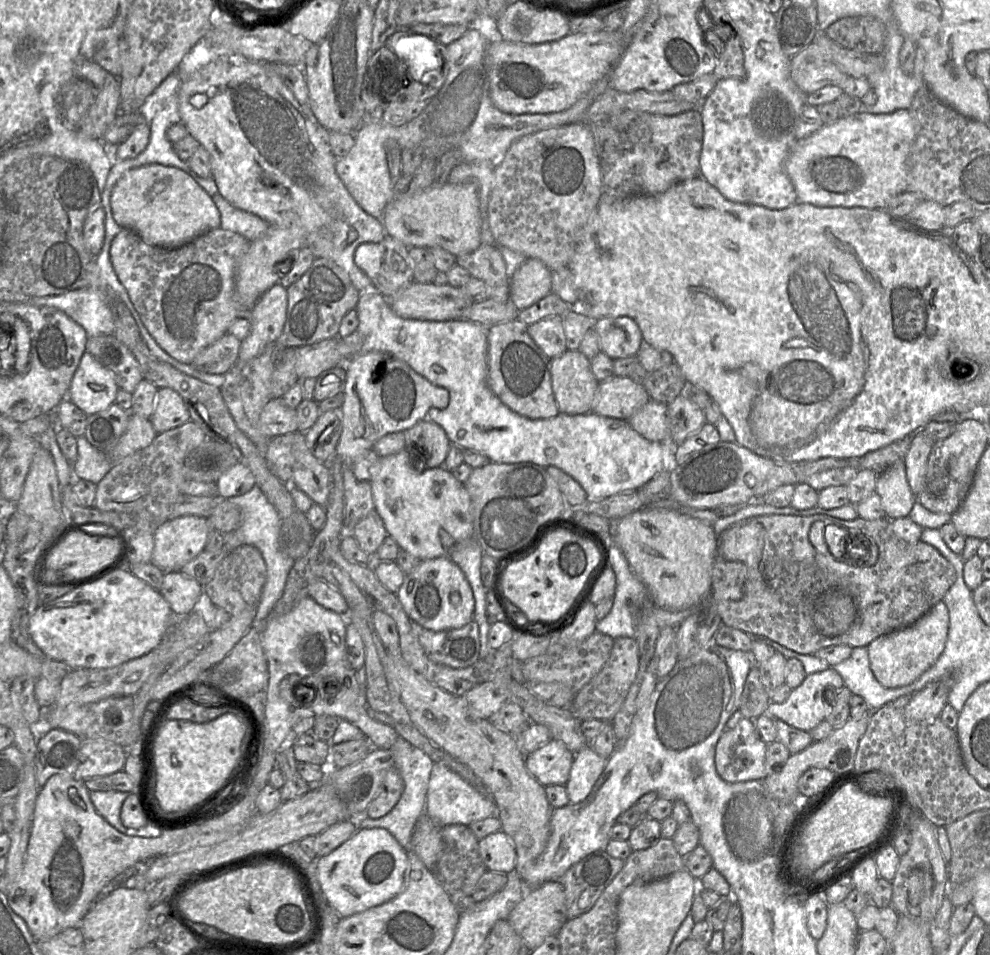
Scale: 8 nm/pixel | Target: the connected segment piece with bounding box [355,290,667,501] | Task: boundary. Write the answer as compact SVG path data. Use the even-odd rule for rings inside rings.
M376 290L363 292L355 310L359 319L356 332L363 338L362 353L369 351L390 353L408 364L431 384L448 390L448 406L445 409L430 408L426 418L441 426L452 444L481 453L492 463L529 462L544 468L555 466L582 486L588 501L634 492L666 468L667 445L645 439L627 420L605 417L593 412L577 415L559 413L548 419L529 419L509 409L487 384L489 326L465 319L426 321L402 318L394 313L388 299Z

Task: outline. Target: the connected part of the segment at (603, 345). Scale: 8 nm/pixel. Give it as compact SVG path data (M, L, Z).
M628 316L603 317L594 322L600 351L611 359L636 356L643 337L637 323Z

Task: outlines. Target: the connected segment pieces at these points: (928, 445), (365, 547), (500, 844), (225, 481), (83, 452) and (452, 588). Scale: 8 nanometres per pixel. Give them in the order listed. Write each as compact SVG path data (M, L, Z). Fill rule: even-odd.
M914 433L910 447L904 457L906 476L911 491L917 497L926 474L927 462L934 442L930 437Z
M375 510L359 521L351 532L346 533L353 535L360 549L371 557L387 537L383 521Z
M501 830L478 840L478 851L488 871L507 874L515 869L515 848Z
M242 461L230 467L215 482L218 489L217 496L224 499L243 495L250 491L255 484L254 475Z
M84 436L77 438L78 458L74 465L75 476L98 484L112 468L108 454L93 447Z
M448 556L420 561L413 572L405 575L396 596L409 619L428 630L460 629L473 620L472 588L462 570Z

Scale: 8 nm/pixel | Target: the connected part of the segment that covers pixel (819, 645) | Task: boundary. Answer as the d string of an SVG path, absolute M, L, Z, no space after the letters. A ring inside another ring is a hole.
M771 514L753 516L736 522L721 532L717 537L717 547L711 573L710 596L716 604L717 611L722 619L722 624L742 630L750 636L768 638L799 654L814 654L818 650L828 646L848 645L852 648L867 647L880 636L912 626L937 604L937 602L943 599L955 580L956 572L954 567L939 553L939 551L937 551L937 549L923 541L908 543L902 540L894 533L891 520L887 517L876 520L866 520L858 516L853 520L844 520L836 517L831 518L824 514L815 514L811 516ZM816 521L822 521L825 524L834 524L840 528L845 528L839 526L839 523L842 523L846 528L853 529L854 534L863 534L871 538L879 549L878 559L875 564L867 567L855 567L844 563L848 562L848 560L843 558L842 555L830 554L830 556L826 556L818 552L809 541L810 527Z

